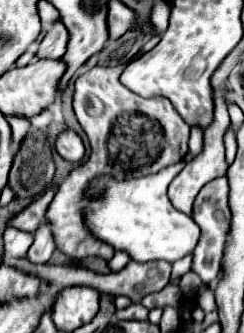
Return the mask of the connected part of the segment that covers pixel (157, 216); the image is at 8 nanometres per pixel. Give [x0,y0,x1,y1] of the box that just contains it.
[83,161,199,263]

